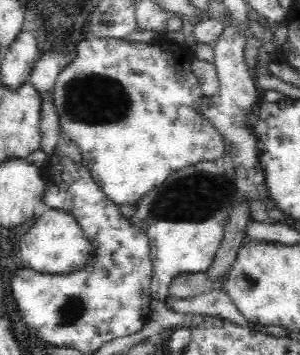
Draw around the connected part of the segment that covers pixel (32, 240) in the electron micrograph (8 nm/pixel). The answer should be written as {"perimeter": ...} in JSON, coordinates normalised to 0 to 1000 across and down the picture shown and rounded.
{"perimeter":[[[170,583],[113,617],[63,682],[63,727],[83,752],[143,772],[227,769],[267,752],[303,713],[257,623],[220,592]]]}

